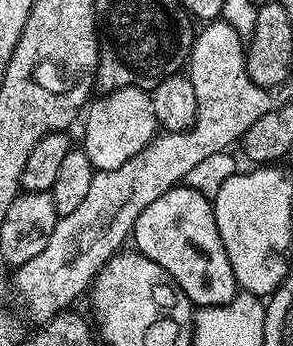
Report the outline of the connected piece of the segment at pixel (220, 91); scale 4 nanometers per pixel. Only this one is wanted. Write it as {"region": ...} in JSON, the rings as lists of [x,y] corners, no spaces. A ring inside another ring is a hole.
{"region":[[[214,19],[198,29],[189,57],[189,75],[193,90],[197,94],[197,114],[190,128],[186,128],[184,132],[164,131],[156,135],[154,140],[150,140],[145,150],[141,150],[141,154],[133,154],[129,162],[117,166],[117,170],[95,172],[89,194],[73,214],[60,216],[53,230],[53,238],[49,238],[49,246],[45,246],[45,250],[41,250],[37,258],[29,258],[29,262],[18,265],[16,272],[19,288],[27,295],[27,304],[33,315],[40,316],[40,321],[46,322],[70,309],[74,305],[71,303],[86,288],[88,291],[94,285],[96,276],[107,265],[109,258],[126,245],[123,244],[126,240],[128,243],[129,237],[135,231],[136,218],[141,210],[145,210],[145,206],[149,206],[149,202],[157,202],[161,194],[186,181],[189,170],[193,170],[193,166],[198,166],[204,158],[228,151],[234,140],[235,143],[242,141],[245,130],[249,130],[249,126],[253,126],[253,122],[257,122],[261,114],[277,107],[277,100],[271,97],[274,95],[268,89],[257,86],[253,78],[249,78],[244,37],[225,19]]]}

